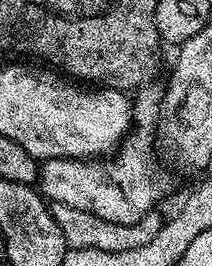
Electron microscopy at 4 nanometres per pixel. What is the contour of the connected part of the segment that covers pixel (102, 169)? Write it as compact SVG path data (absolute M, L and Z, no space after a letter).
M147 90L140 91L136 96L139 97L134 97L133 100L133 130L123 137L122 144L110 158L102 162L96 162L91 158L86 160L57 158L42 161L37 188L51 204L73 206L73 210L85 210L85 214L97 214L97 218L105 218L105 222L118 224L135 224L156 207L155 203L163 196L163 184L155 177L155 136L157 140L157 125L161 120L161 100L158 95L150 96Z

